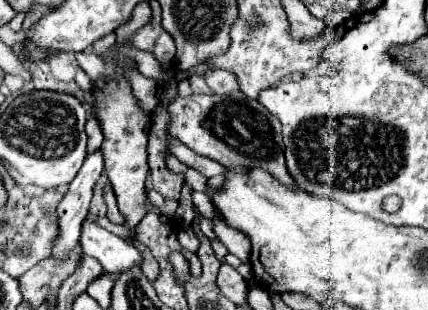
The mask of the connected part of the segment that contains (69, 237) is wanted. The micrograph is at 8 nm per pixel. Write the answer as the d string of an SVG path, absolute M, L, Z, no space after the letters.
M96 150L94 154L86 156L78 176L72 180L70 190L66 192L66 196L58 206L60 234L52 250L54 258L66 258L68 250L72 250L80 240L80 230L88 216L88 206L92 200L92 190L102 172L104 172L102 150Z

